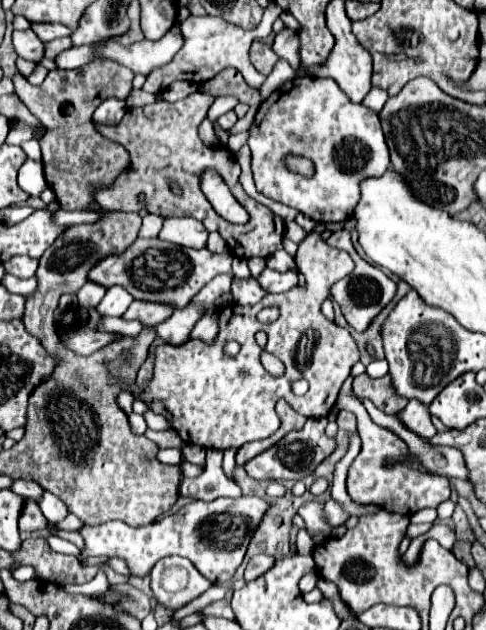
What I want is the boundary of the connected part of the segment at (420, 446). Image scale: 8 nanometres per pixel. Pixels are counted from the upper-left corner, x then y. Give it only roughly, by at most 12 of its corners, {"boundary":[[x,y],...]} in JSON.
{"boundary":[[363,401],[373,423],[393,431],[425,469],[467,481],[455,447],[431,447],[399,417]]}

